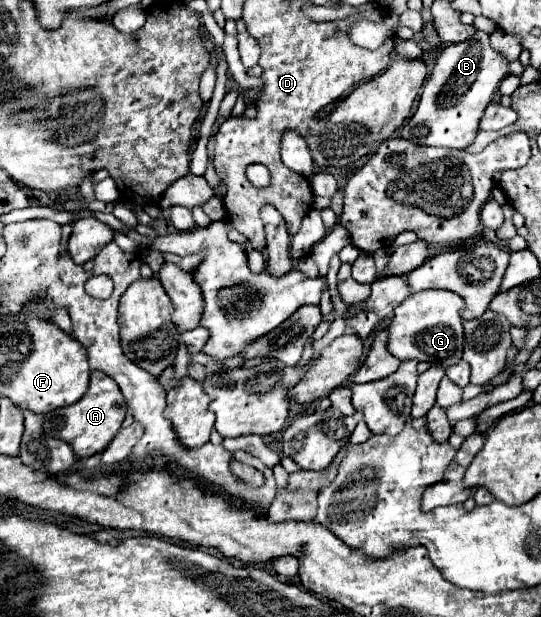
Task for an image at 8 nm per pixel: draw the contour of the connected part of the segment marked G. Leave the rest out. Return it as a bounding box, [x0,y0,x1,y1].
[387,290,463,368]

